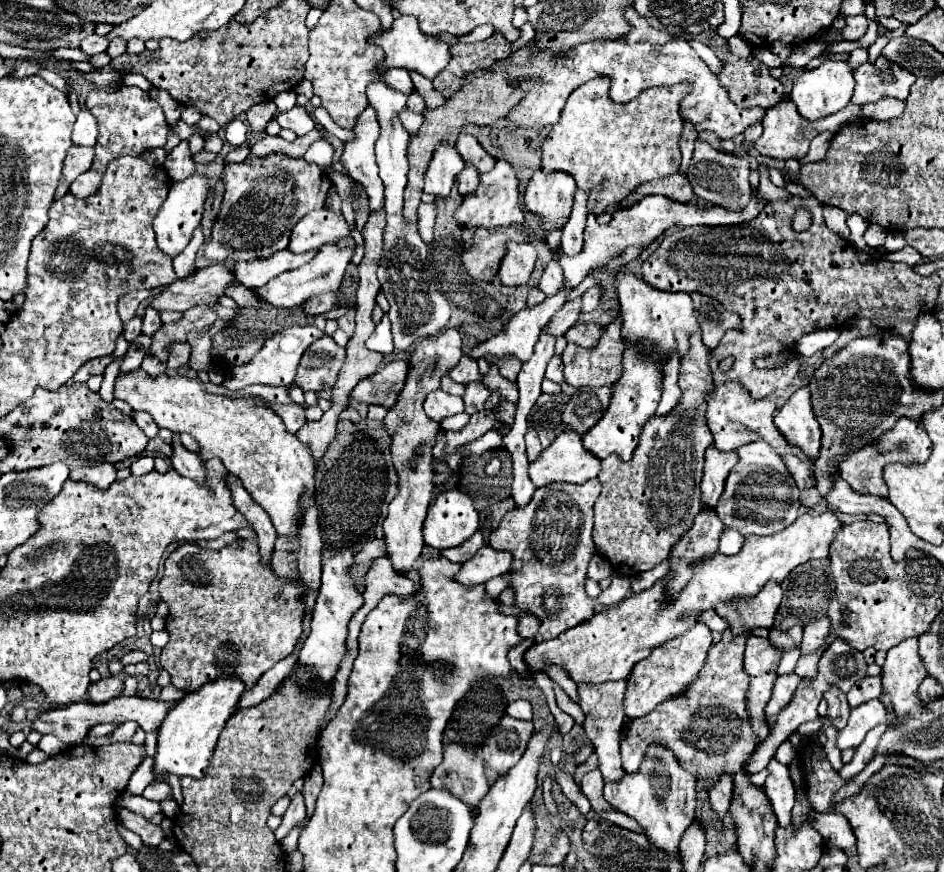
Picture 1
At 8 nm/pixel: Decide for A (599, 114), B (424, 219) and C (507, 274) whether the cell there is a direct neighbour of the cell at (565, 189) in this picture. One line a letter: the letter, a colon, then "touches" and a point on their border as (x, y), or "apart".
A: touches (561, 171)
B: apart
C: apart

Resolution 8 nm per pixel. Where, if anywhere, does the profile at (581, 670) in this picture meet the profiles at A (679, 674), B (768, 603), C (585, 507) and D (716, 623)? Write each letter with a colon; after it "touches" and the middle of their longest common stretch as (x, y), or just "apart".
A: touches (661, 646)
B: touches (748, 596)
C: touches (565, 630)
D: touches (704, 611)

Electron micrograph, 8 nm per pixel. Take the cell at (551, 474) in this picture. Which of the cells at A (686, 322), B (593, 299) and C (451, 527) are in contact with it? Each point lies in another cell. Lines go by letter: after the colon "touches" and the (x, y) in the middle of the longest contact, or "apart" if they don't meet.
A: touches (588, 449)
B: apart
C: apart

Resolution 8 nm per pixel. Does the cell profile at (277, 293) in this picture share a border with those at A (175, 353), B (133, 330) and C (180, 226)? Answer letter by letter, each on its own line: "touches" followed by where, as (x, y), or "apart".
A: apart
B: apart
C: apart

